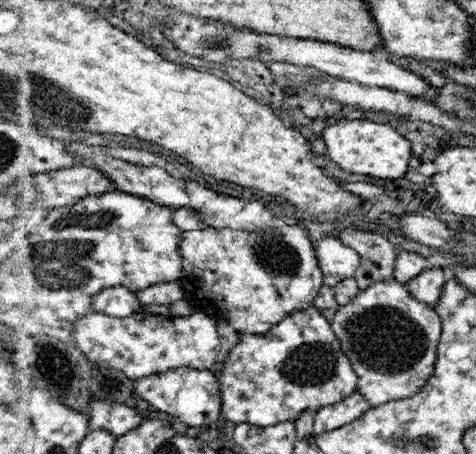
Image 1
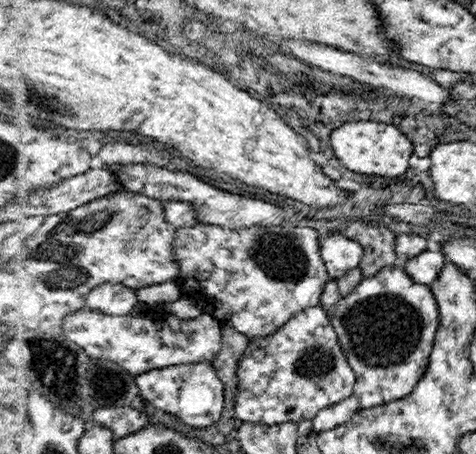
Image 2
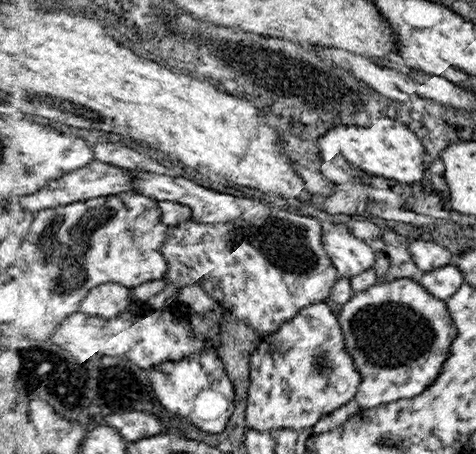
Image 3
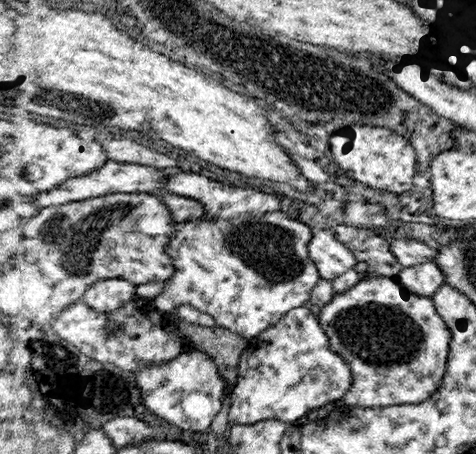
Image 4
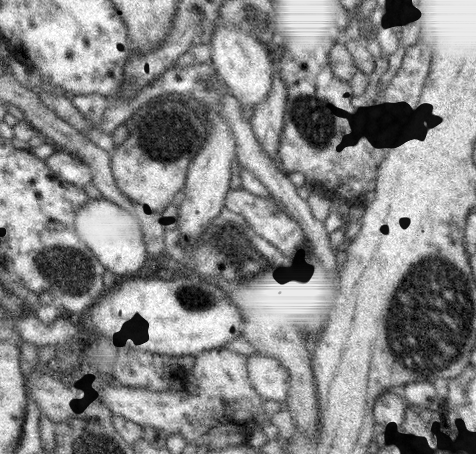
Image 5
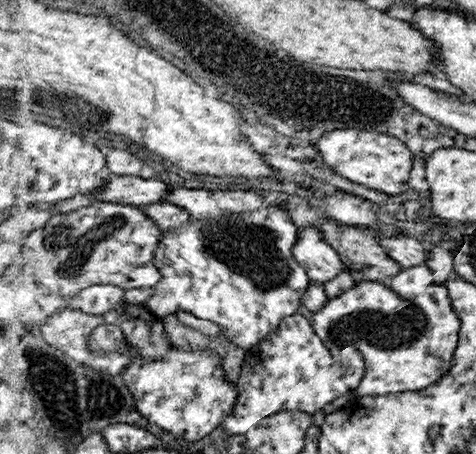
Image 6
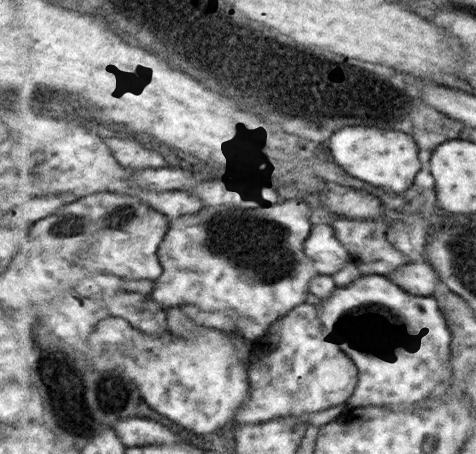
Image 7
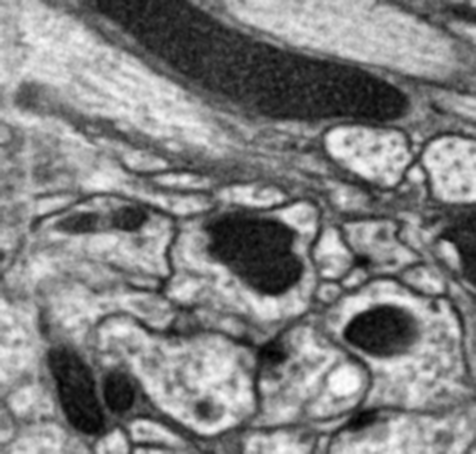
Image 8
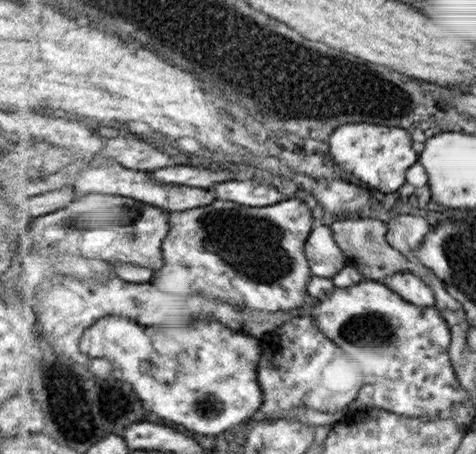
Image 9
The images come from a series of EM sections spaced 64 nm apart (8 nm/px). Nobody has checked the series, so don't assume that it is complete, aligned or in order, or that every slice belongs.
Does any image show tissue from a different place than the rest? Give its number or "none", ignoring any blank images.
5

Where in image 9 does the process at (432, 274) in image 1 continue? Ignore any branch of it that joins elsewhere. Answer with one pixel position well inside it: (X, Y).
(411, 289)

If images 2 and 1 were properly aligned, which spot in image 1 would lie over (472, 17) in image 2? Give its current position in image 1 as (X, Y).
(468, 14)

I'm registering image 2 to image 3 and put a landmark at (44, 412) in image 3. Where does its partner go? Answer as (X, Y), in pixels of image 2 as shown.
(45, 413)

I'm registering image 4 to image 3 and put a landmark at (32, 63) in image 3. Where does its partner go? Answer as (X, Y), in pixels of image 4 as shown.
(43, 60)

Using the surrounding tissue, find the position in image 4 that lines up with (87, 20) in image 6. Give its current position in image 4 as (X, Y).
(91, 21)

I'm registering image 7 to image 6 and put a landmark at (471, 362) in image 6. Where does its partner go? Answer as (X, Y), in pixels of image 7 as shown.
(463, 374)

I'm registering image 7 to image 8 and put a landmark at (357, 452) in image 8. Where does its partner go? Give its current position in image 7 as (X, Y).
(345, 447)

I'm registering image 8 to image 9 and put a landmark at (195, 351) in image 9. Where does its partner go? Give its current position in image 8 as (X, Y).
(197, 357)

